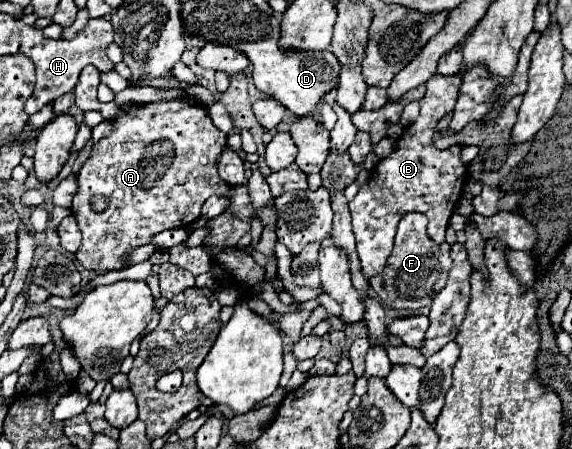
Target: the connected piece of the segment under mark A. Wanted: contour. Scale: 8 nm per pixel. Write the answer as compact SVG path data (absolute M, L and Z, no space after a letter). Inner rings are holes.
M193 99L183 101L183 103L161 103L161 105L147 103L129 115L123 113L119 119L115 119L115 123L117 123L115 131L93 145L91 157L83 163L81 171L77 173L79 189L73 195L71 213L77 219L79 229L83 233L83 243L75 255L85 269L111 271L111 269L125 267L123 259L121 259L125 251L149 243L149 237L153 237L159 231L177 229L177 227L185 227L185 225L193 223L195 219L199 219L201 205L211 195L227 197L229 199L227 211L231 215L235 215L237 219L253 217L255 209L249 201L251 195L249 195L247 185L231 185L217 175L215 159L217 159L217 153L221 153L223 145L227 143L227 135L213 125L213 121L203 105L195 103ZM97 195L103 195L109 199L105 213L93 211L91 199L95 199ZM93 217L99 217L97 233L95 233Z

